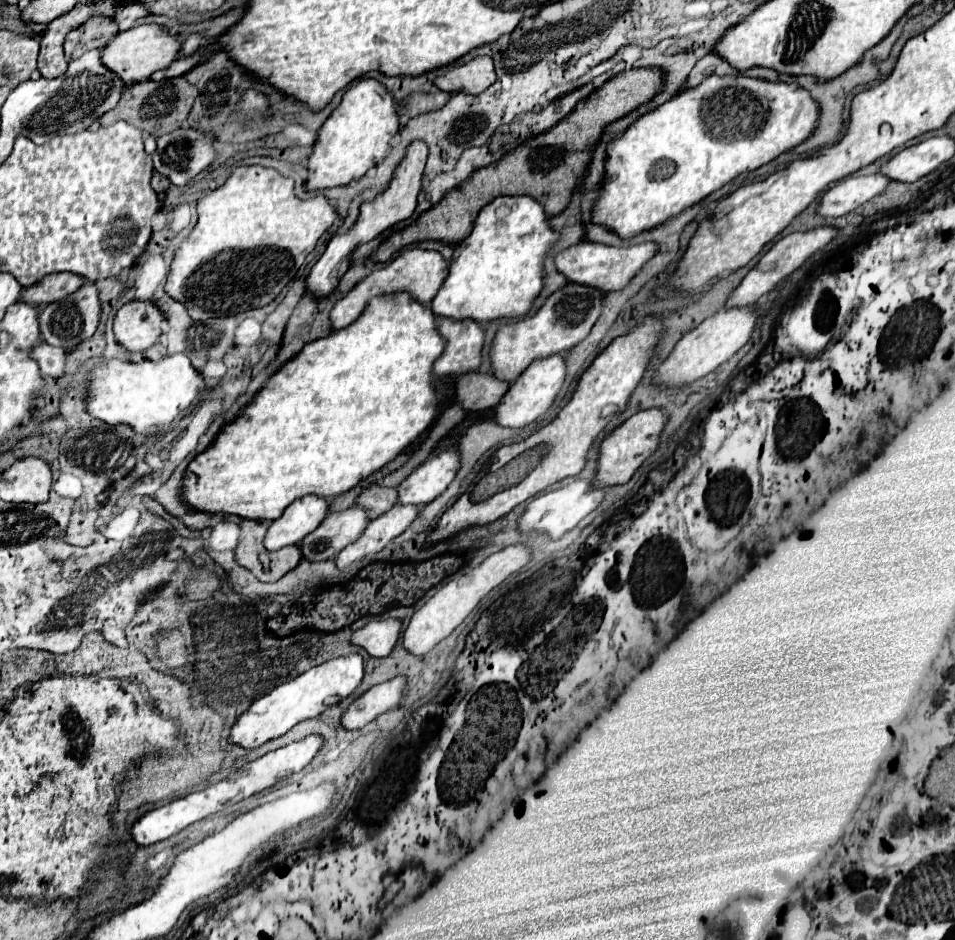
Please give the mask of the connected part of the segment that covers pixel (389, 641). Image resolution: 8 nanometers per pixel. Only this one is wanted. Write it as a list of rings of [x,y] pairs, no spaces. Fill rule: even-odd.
[[[373,620],[363,628],[355,630],[351,636],[351,644],[365,648],[373,658],[375,656],[389,656],[395,642],[399,640],[401,620]]]

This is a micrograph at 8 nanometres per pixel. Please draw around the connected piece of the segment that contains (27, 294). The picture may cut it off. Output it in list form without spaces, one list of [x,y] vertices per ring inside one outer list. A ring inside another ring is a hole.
[[[59,272],[59,274],[49,274],[45,278],[41,278],[37,284],[23,288],[19,302],[31,304],[31,306],[41,306],[41,304],[49,304],[49,302],[57,302],[69,294],[73,294],[75,290],[79,290],[79,286],[85,280],[77,274],[71,272]]]

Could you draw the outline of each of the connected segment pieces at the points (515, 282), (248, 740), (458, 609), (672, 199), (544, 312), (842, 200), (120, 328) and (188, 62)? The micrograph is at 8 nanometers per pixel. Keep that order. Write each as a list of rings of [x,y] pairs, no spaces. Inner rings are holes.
[[[531,196],[495,198],[477,214],[471,234],[455,246],[455,252],[449,260],[449,274],[431,302],[433,314],[445,318],[473,318],[481,324],[495,318],[525,316],[543,288],[543,258],[553,242],[557,242],[557,234],[551,230],[549,216],[537,200],[533,200]]]
[[[359,654],[333,658],[325,664],[313,666],[307,672],[299,674],[297,678],[291,678],[279,684],[275,690],[255,700],[233,724],[229,742],[235,746],[243,746],[243,748],[259,748],[261,744],[277,736],[283,736],[301,720],[321,714],[327,708],[327,698],[331,696],[337,696],[339,700],[347,698],[361,684],[361,680],[363,680],[363,658]]]
[[[507,546],[495,554],[491,554],[485,562],[481,562],[477,568],[473,568],[471,572],[457,576],[453,580],[449,580],[445,586],[441,586],[437,590],[437,594],[427,600],[411,618],[409,626],[403,632],[403,648],[409,654],[425,654],[429,652],[435,644],[439,644],[443,638],[447,638],[469,614],[471,610],[479,604],[479,600],[483,596],[487,596],[493,588],[497,588],[507,576],[511,576],[513,572],[521,570],[521,566],[531,558],[531,550],[527,546]]]
[[[709,76],[695,88],[681,90],[669,102],[643,114],[629,130],[621,132],[607,146],[605,186],[593,204],[591,220],[611,228],[621,238],[631,238],[643,230],[655,228],[703,200],[723,184],[743,172],[753,172],[781,152],[799,146],[817,128],[819,106],[811,94],[785,82],[767,82],[747,76]]]
[[[567,284],[561,290],[553,292],[533,316],[501,326],[489,348],[493,376],[505,382],[513,382],[517,380],[517,376],[521,376],[521,370],[525,370],[533,360],[563,354],[585,340],[601,314],[603,296],[605,294],[601,290],[581,284]]]
[[[863,176],[863,178],[843,178],[823,192],[817,206],[817,214],[823,218],[843,216],[857,206],[869,202],[873,196],[881,194],[891,180],[885,176]]]
[[[133,300],[119,308],[113,322],[117,342],[129,352],[143,352],[151,348],[161,336],[163,312],[151,304]]]
[[[191,54],[191,56],[185,56],[185,58],[177,58],[171,66],[163,68],[163,70],[157,70],[151,78],[153,80],[163,80],[163,78],[173,78],[173,76],[183,76],[187,74],[193,66],[201,64],[201,54]]]

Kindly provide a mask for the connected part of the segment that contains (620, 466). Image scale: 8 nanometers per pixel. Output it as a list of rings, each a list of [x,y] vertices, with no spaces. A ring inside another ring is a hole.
[[[651,408],[651,410],[633,414],[621,426],[617,426],[611,434],[607,434],[599,446],[599,460],[597,460],[597,470],[593,480],[597,480],[599,486],[617,486],[617,484],[629,482],[629,478],[643,464],[643,460],[657,450],[659,434],[665,422],[667,422],[665,414],[659,408]]]

